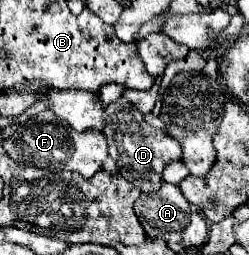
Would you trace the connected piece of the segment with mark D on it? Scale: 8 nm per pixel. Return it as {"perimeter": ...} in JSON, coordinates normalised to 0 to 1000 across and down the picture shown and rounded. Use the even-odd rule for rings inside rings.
{"perimeter":[[[498,380],[474,396],[442,404],[426,420],[426,490],[418,490],[418,529],[434,553],[442,616],[466,624],[482,655],[482,686],[514,702],[530,725],[546,725],[570,757],[610,757],[635,749],[651,725],[651,671],[667,647],[731,631],[731,584],[707,545],[683,545],[667,522],[610,506],[578,467],[570,443]]]}

